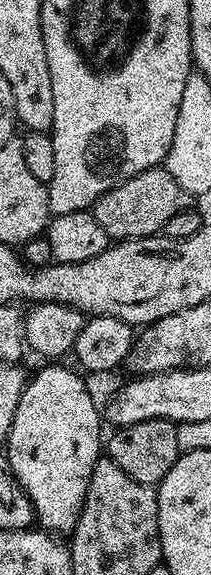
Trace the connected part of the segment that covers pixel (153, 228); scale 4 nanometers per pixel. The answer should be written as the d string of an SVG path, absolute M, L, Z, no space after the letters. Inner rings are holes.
M162 166L150 167L147 171L137 173L131 179L118 183L109 189L93 205L93 214L97 225L105 229L108 240L148 239L163 230L165 221L173 213L188 210L189 194L174 180L173 176Z

